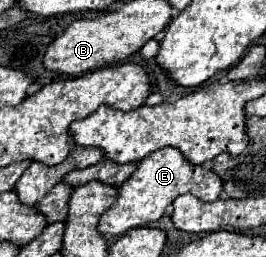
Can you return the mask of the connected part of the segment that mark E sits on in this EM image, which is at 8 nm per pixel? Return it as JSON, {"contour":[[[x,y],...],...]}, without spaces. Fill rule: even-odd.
{"contour":[[[163,147],[147,155],[139,163],[137,171],[119,187],[119,201],[115,207],[103,213],[103,217],[99,219],[99,231],[103,235],[123,235],[129,229],[143,227],[163,217],[165,209],[173,203],[173,199],[183,193],[193,193],[203,201],[217,201],[221,191],[223,181],[215,171],[205,169],[203,165],[193,165],[191,161],[187,163],[187,159],[175,147]]]}

